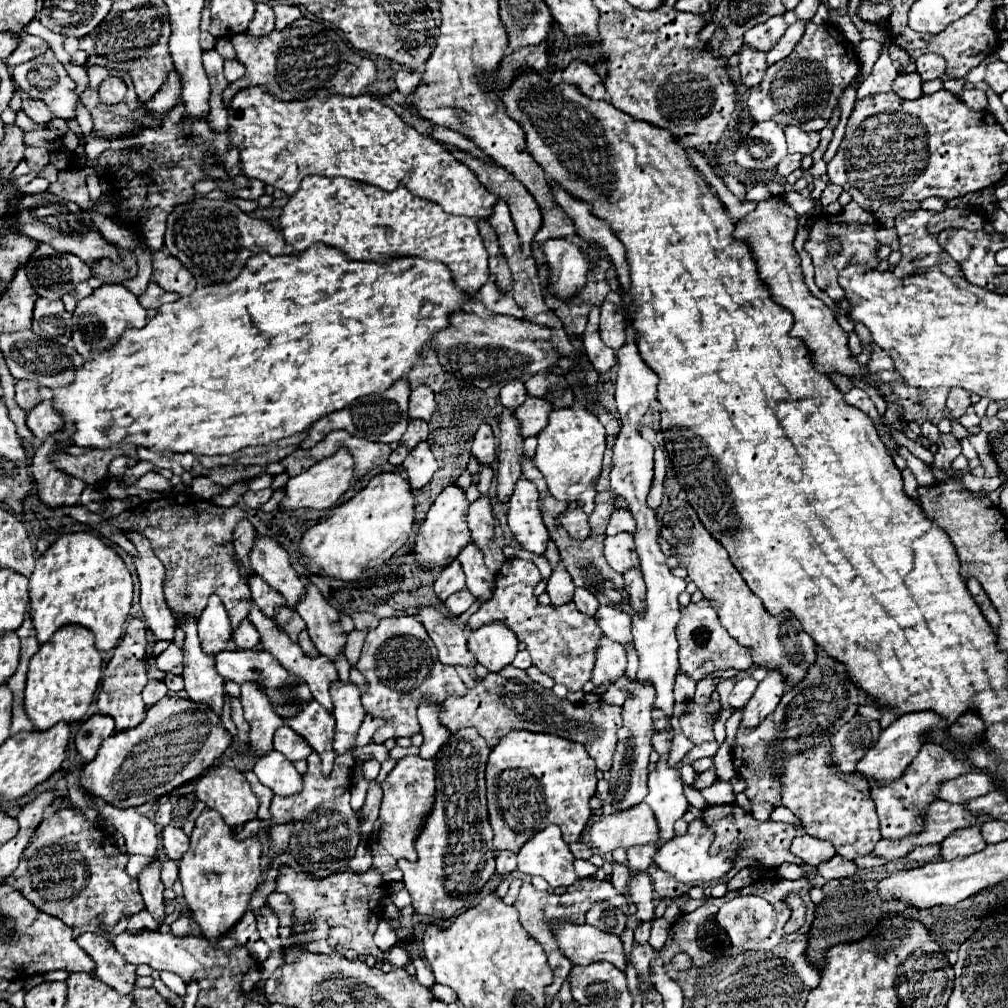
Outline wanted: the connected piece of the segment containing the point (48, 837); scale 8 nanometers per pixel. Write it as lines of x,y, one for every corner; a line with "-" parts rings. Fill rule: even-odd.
62,808
36,828
36,834
24,850
20,866
12,874
10,882
12,888
28,898
38,910
52,914
68,924
74,930
74,938
84,932
100,934
100,924
104,924
104,930
110,932
124,916
134,916
144,910
144,902
138,892
138,880
126,874
124,860
126,856
112,844
112,838
106,830
92,824
80,810

